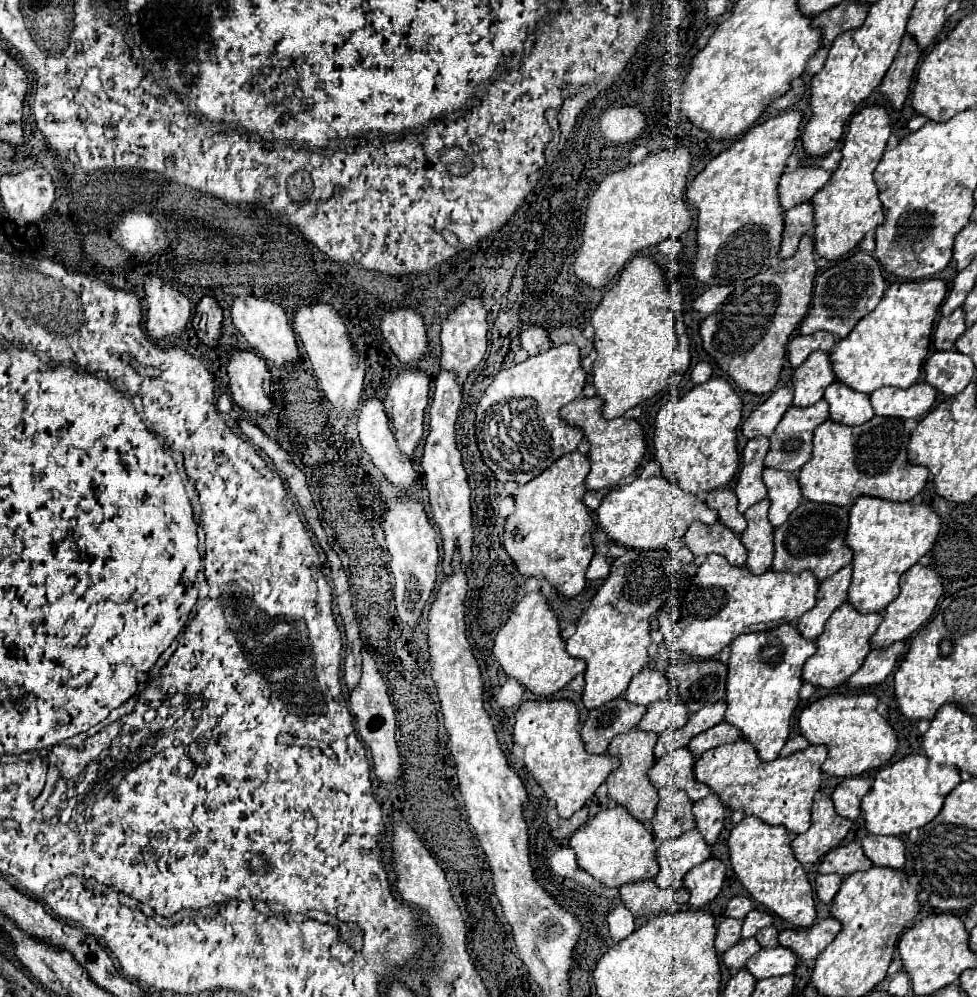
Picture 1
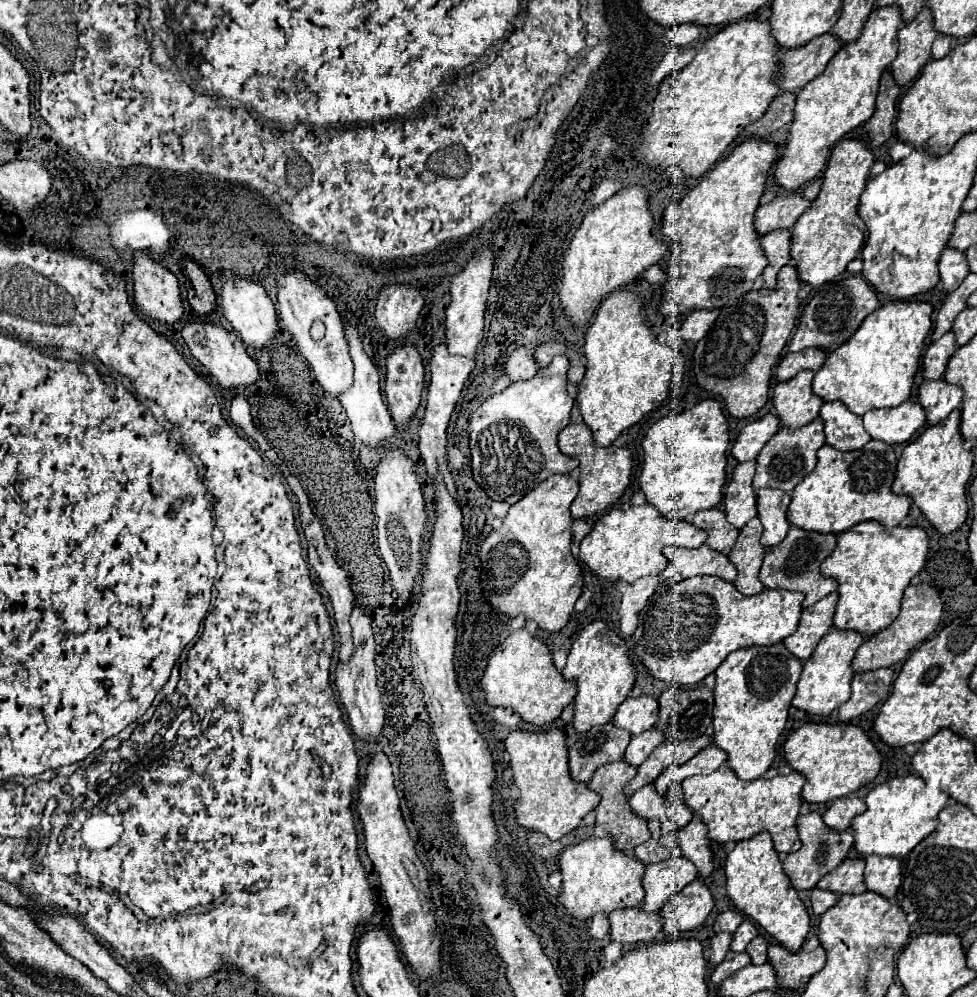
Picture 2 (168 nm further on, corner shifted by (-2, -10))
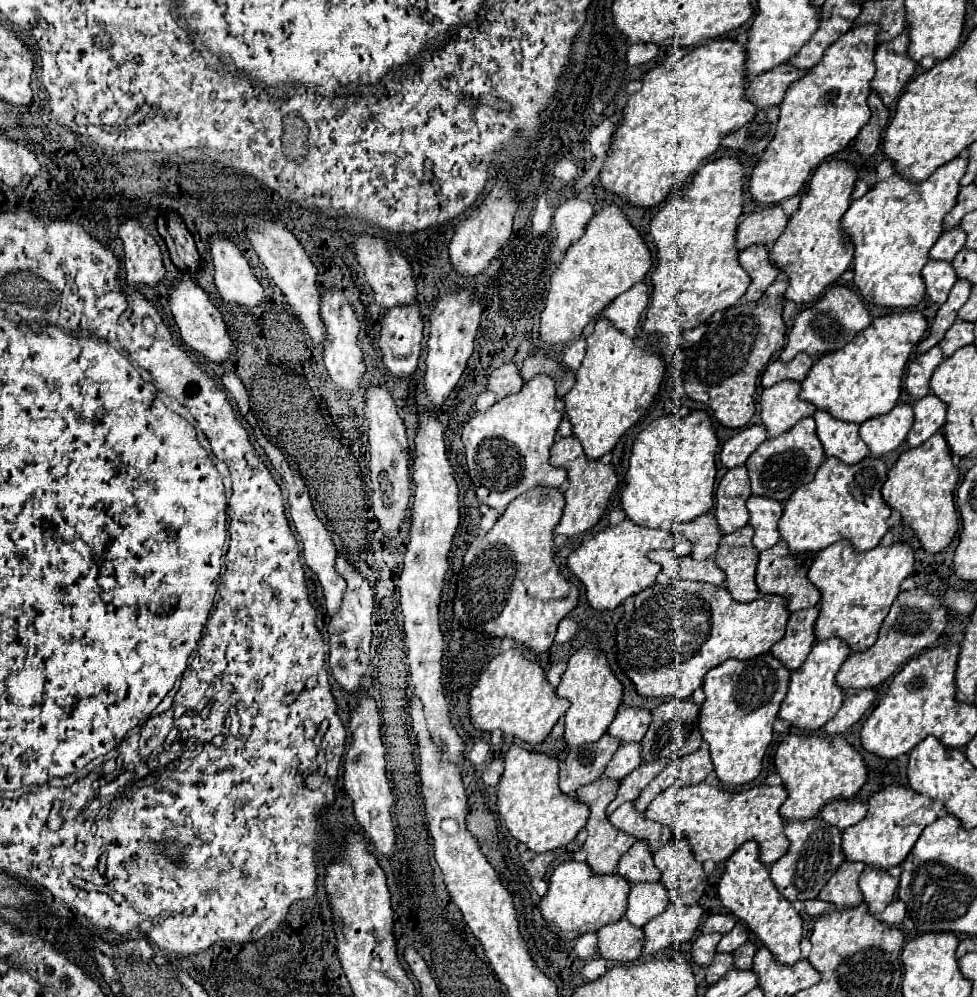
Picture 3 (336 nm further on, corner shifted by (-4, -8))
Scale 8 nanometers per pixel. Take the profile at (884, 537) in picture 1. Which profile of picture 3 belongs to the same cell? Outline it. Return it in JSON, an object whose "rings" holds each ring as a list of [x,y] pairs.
{"rings":[[[838,540],[820,550],[808,570],[808,578],[822,592],[820,616],[816,620],[816,638],[826,640],[838,636],[846,640],[852,652],[870,648],[878,640],[880,626],[898,598],[900,584],[914,570],[914,548],[908,542],[892,546],[876,546],[858,552],[850,540]]]}

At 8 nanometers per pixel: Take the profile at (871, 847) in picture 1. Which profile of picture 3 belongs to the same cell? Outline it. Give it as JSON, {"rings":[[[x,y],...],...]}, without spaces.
{"rings":[[[866,866],[858,884],[862,890],[864,902],[868,902],[870,906],[870,912],[878,916],[894,900],[898,878],[894,878],[888,870]]]}

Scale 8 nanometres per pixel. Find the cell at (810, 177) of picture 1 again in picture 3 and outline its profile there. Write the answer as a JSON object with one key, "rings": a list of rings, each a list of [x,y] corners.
{"rings":[[[780,204],[764,206],[752,214],[748,214],[736,234],[736,246],[738,250],[744,250],[744,246],[752,244],[774,244],[778,236],[784,232],[790,216],[782,210]]]}

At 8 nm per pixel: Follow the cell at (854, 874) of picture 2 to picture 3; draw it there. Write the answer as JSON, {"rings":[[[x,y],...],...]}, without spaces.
{"rings":[[[844,862],[820,890],[818,898],[832,902],[836,908],[858,906],[862,902],[862,894],[858,888],[858,878],[862,870],[862,862]]]}

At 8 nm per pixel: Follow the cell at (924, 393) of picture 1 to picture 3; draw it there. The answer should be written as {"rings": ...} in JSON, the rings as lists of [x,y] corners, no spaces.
{"rings":[[[898,404],[884,416],[870,418],[860,426],[860,438],[868,444],[870,452],[882,456],[896,450],[914,426],[914,410],[910,404]]]}

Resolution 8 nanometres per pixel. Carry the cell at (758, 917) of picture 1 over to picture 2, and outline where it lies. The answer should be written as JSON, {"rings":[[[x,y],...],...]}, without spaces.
{"rings":[[[744,920],[744,922],[740,924],[740,928],[734,932],[734,938],[732,938],[730,950],[734,950],[734,952],[744,952],[746,944],[748,944],[754,936],[758,936],[756,926],[754,926],[750,920]]]}

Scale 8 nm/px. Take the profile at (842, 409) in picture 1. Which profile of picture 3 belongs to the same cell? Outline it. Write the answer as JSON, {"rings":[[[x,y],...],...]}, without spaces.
{"rings":[[[818,410],[814,414],[814,420],[818,426],[816,434],[824,446],[826,456],[836,456],[846,464],[854,464],[870,454],[868,446],[858,434],[860,426],[856,422],[838,420],[826,410]]]}

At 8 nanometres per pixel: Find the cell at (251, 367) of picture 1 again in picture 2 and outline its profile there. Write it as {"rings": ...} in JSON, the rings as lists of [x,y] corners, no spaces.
{"rings":[[[192,320],[192,322],[186,322],[184,328],[182,328],[182,338],[184,342],[188,344],[192,356],[196,360],[200,360],[208,370],[210,374],[226,388],[234,390],[238,386],[248,386],[248,384],[254,384],[258,380],[258,366],[256,362],[248,356],[242,340],[224,330],[222,326],[214,324],[214,322],[202,322],[202,320]]]}

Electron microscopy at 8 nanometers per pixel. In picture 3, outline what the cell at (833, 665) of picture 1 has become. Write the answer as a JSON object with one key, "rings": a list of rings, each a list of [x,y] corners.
{"rings":[[[830,638],[830,640],[816,642],[808,658],[804,660],[804,664],[792,672],[790,688],[780,706],[778,716],[804,730],[818,730],[820,726],[824,726],[842,706],[844,690],[838,686],[836,674],[848,656],[850,656],[850,646],[842,638]]]}

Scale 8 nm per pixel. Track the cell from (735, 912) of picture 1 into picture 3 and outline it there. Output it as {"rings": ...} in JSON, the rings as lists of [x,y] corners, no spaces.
{"rings":[[[710,914],[706,918],[706,922],[702,924],[702,932],[704,934],[710,934],[710,932],[730,932],[736,924],[736,918],[732,914]]]}

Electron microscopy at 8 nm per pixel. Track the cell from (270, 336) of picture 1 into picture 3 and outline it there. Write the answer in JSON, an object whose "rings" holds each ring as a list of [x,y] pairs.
{"rings":[[[212,236],[210,254],[216,268],[214,282],[224,302],[238,304],[244,310],[254,310],[264,302],[266,292],[236,244],[226,238]]]}

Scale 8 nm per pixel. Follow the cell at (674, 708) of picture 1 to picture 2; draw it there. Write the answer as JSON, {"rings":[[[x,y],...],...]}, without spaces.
{"rings":[[[650,728],[650,730],[642,732],[640,736],[632,736],[632,740],[624,752],[624,760],[630,766],[640,766],[660,742],[664,742],[664,734],[656,728]]]}

